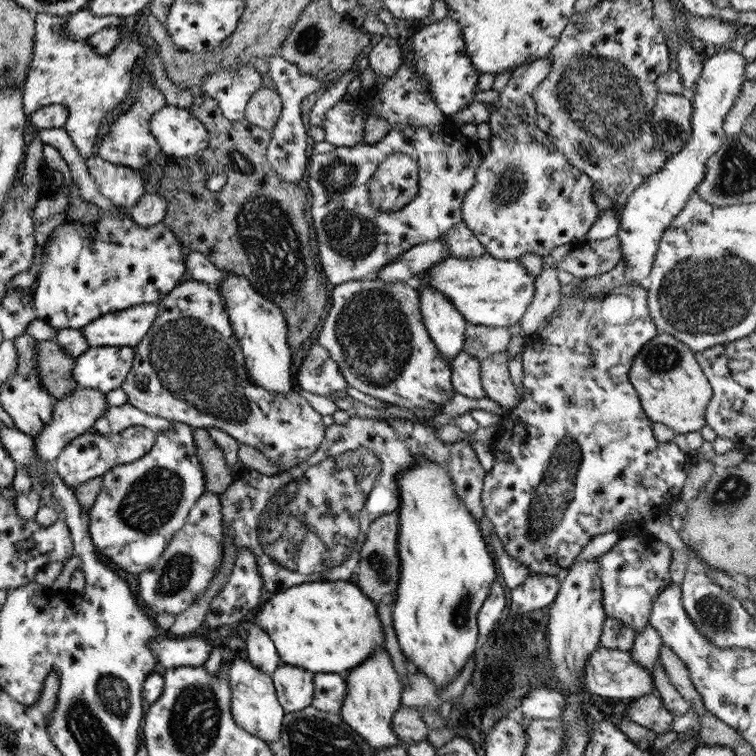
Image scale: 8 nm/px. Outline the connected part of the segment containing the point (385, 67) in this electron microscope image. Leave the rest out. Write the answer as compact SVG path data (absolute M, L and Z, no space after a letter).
M384 34L368 54L369 65L374 74L382 77L382 83L388 81L402 63L400 40Z

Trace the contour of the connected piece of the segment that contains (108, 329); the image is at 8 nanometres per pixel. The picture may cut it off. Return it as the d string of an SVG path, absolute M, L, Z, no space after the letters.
M161 302L142 304L127 310L109 312L81 329L89 347L130 346L143 342L160 315Z

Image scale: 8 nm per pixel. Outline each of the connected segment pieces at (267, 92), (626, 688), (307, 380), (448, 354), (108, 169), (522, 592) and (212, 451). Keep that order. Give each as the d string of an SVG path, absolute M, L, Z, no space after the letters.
M262 86L246 103L245 118L256 126L272 131L280 118L282 107L277 92Z
M598 646L586 660L582 687L590 693L616 699L639 699L652 694L655 684L652 673L646 667L635 661L630 651L616 650Z
M314 344L304 354L302 366L295 381L302 389L320 396L338 396L348 388L348 383L339 372L337 363L329 356L326 348L320 344Z
M415 281L414 285L420 293L421 314L426 331L432 343L440 350L442 358L451 364L465 346L465 331L469 323L440 290L432 290L424 284L416 285Z
M97 154L89 156L85 161L100 192L116 206L131 209L145 195L148 174L143 169L115 165Z
M528 576L523 584L511 590L510 609L514 613L524 614L551 605L560 590L560 584L561 576Z
M196 428L193 438L198 454L198 460L206 478L205 492L222 494L234 480L232 470L225 460L224 453L210 437L208 429Z

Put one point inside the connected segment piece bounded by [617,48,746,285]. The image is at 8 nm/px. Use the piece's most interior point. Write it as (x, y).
(649, 210)

